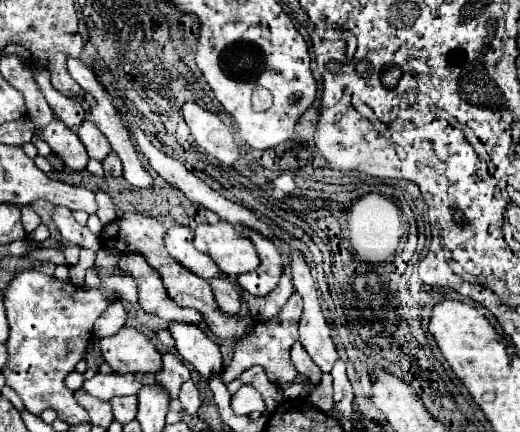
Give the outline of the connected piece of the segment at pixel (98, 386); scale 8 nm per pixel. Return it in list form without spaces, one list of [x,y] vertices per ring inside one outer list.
[[[110,372],[110,374],[94,374],[90,380],[86,380],[82,384],[82,388],[100,398],[100,400],[110,400],[114,396],[130,396],[130,394],[136,394],[140,390],[140,382],[136,380],[134,374],[116,374],[116,372]]]

